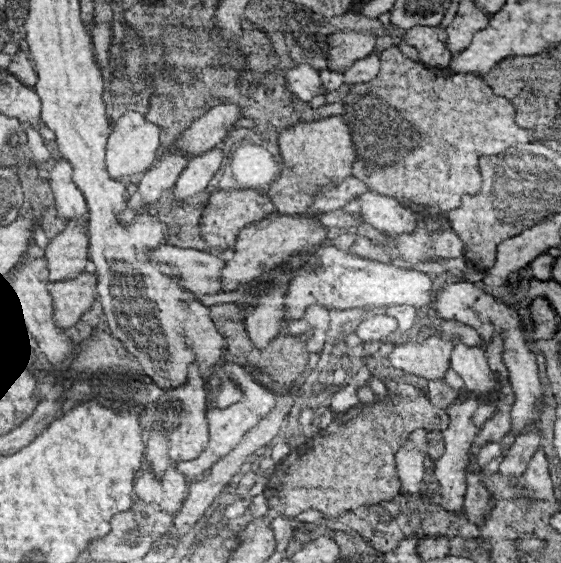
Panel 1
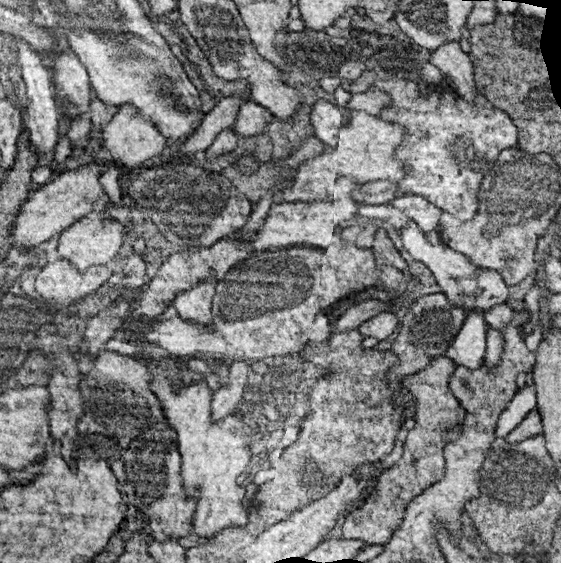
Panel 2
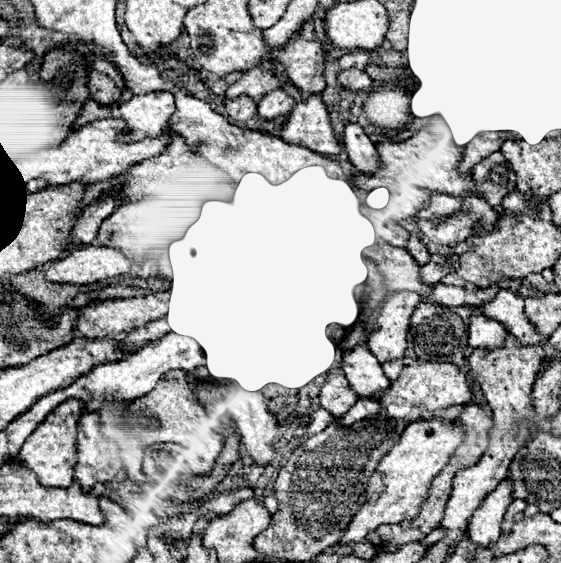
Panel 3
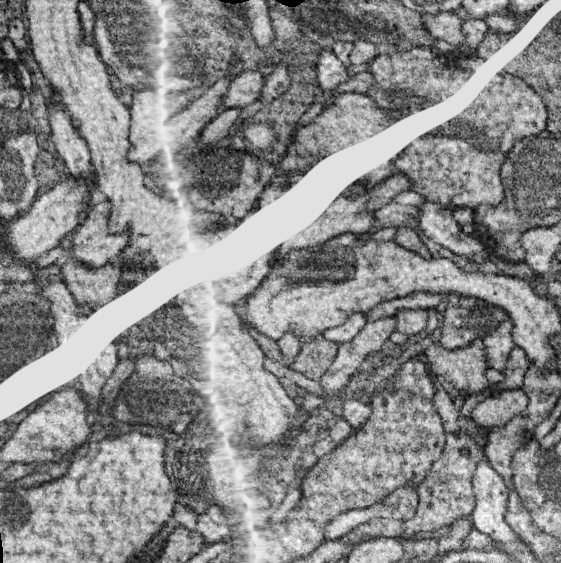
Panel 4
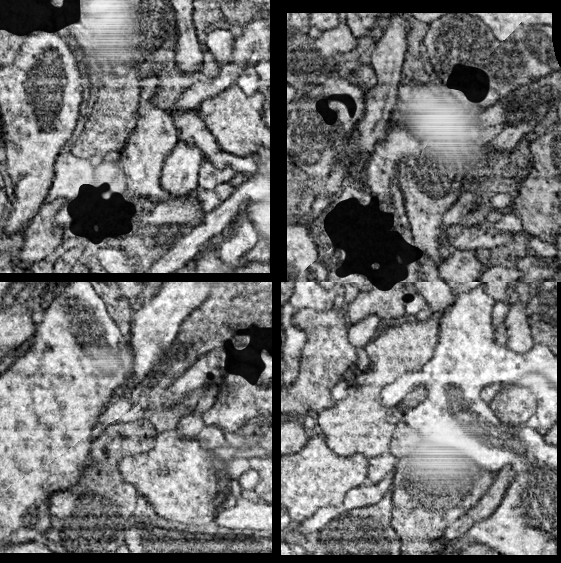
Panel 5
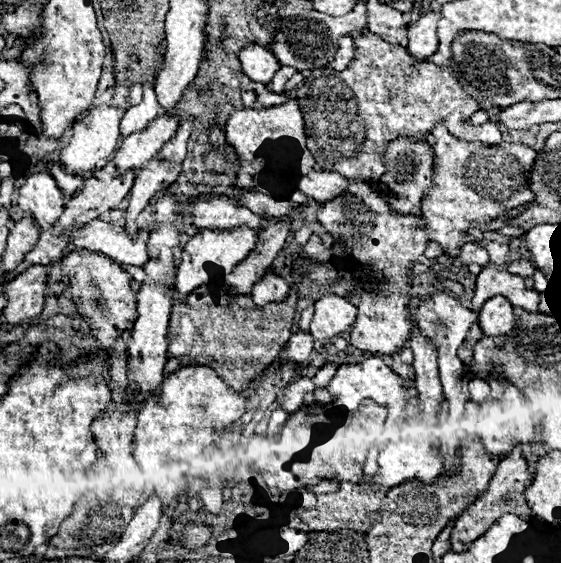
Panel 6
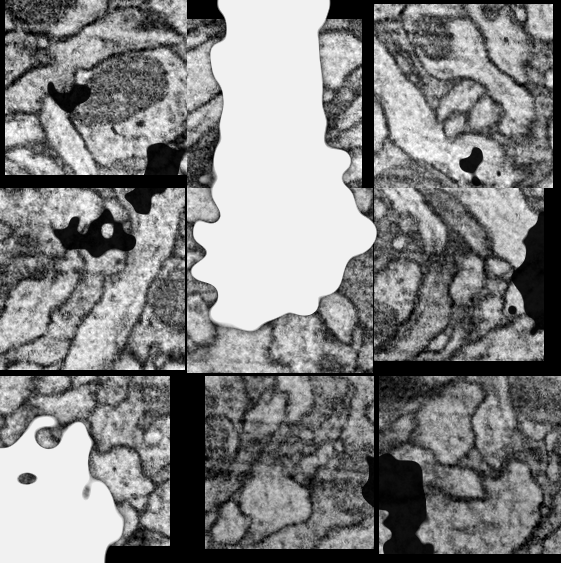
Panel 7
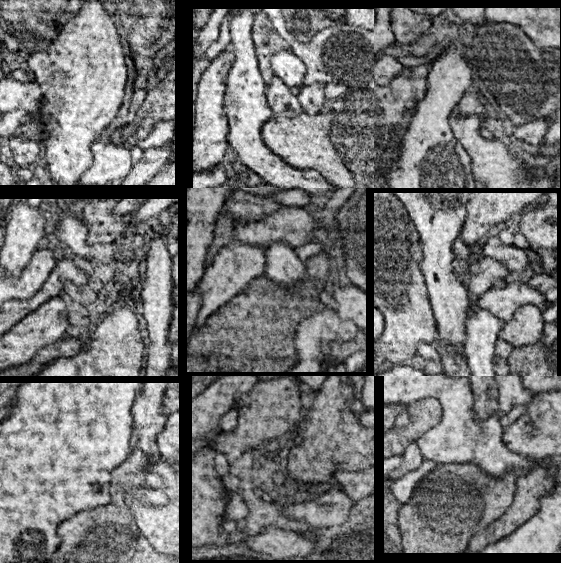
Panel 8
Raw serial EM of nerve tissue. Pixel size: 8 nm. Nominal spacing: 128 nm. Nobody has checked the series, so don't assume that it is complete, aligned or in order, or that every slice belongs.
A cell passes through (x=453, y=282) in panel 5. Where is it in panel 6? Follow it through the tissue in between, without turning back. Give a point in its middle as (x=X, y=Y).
(x=491, y=282)

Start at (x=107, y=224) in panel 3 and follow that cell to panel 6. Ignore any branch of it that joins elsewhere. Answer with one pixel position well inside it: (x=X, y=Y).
(x=26, y=235)

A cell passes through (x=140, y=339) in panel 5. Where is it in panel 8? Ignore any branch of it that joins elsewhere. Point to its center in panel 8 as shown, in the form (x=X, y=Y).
(x=237, y=264)

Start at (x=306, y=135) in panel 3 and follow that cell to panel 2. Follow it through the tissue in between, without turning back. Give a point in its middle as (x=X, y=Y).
(x=213, y=20)

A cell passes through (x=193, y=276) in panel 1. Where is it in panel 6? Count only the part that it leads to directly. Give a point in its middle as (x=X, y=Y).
(x=115, y=240)

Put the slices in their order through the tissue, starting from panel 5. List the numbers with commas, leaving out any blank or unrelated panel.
5, 8, 6, 1, 4, 2, 7, 3

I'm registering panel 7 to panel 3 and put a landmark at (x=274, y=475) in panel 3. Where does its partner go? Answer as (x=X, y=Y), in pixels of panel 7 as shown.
(x=311, y=469)

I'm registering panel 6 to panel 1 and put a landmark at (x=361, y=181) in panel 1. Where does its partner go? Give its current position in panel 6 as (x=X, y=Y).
(x=326, y=173)

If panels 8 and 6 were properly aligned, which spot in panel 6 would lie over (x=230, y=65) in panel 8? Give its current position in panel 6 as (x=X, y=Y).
(x=191, y=47)

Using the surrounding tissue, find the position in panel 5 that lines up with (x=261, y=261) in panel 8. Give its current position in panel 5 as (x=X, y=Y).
(x=227, y=261)

